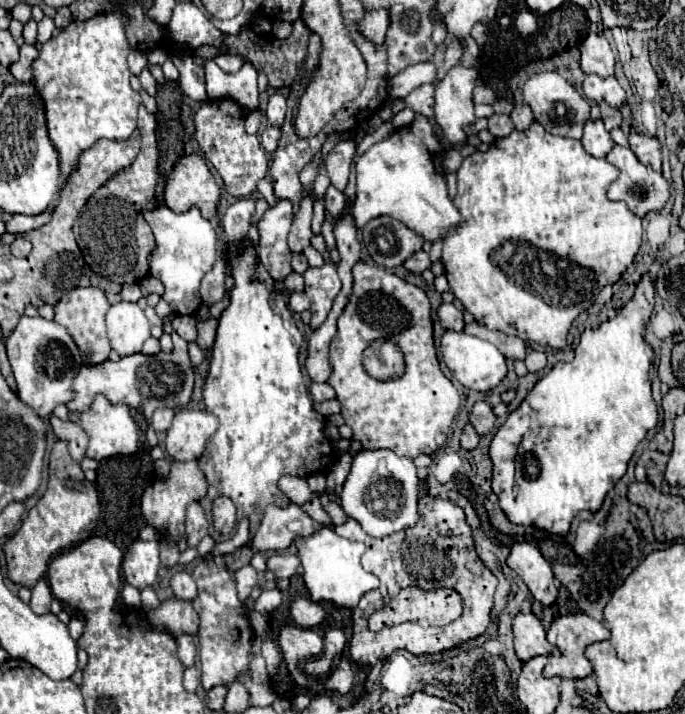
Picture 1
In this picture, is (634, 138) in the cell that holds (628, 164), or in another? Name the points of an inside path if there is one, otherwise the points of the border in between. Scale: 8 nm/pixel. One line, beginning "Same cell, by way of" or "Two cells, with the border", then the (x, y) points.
Two cells, with the border (628, 147), (635, 153), (637, 160), (641, 164), (653, 168), (655, 172), (661, 173)

